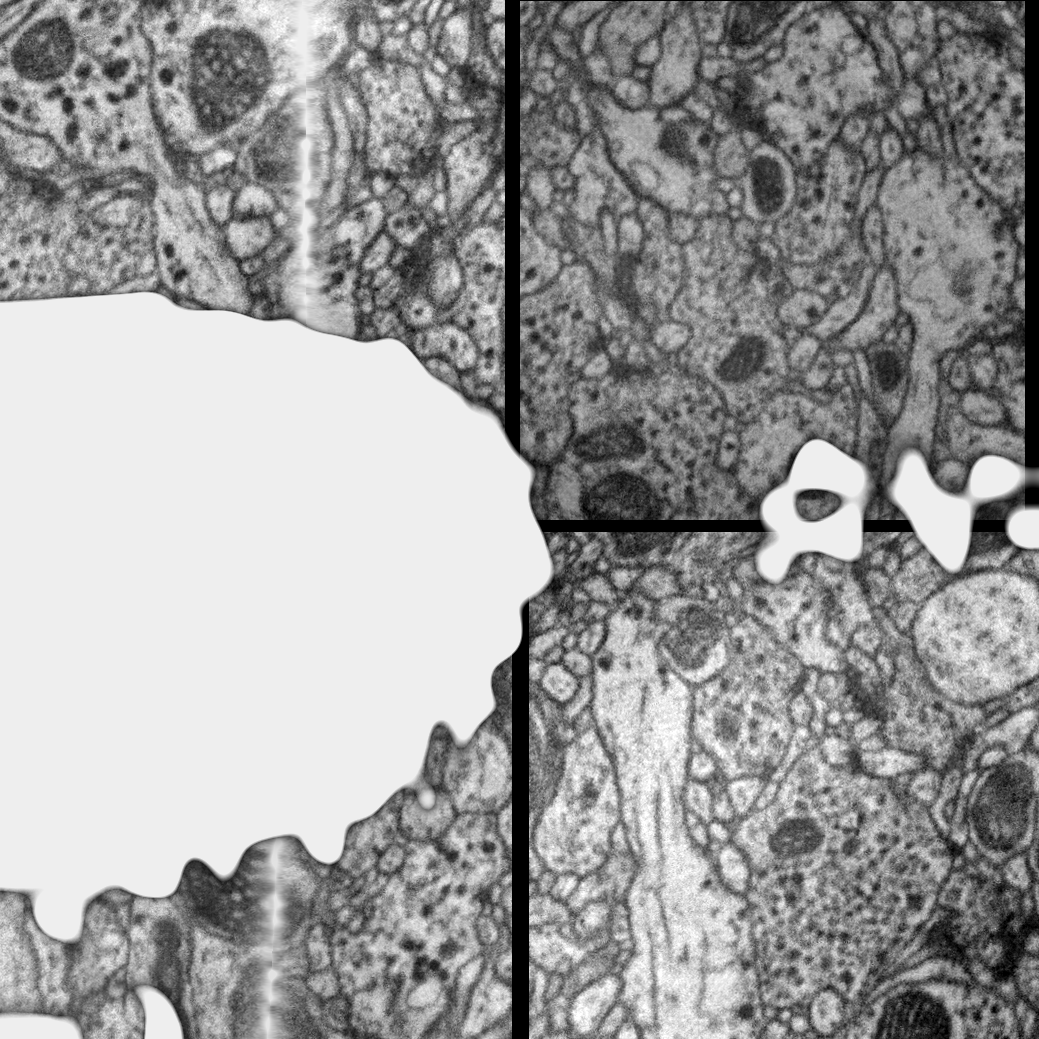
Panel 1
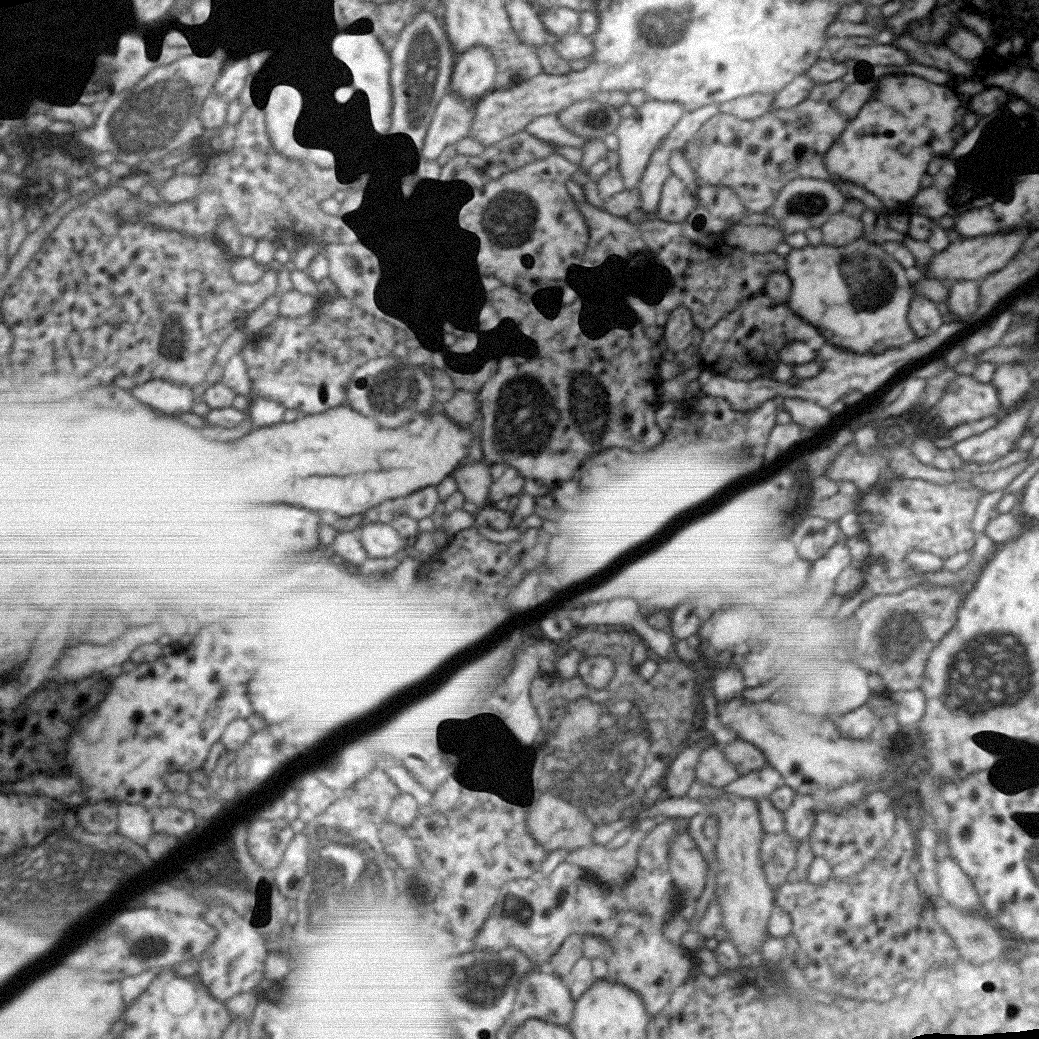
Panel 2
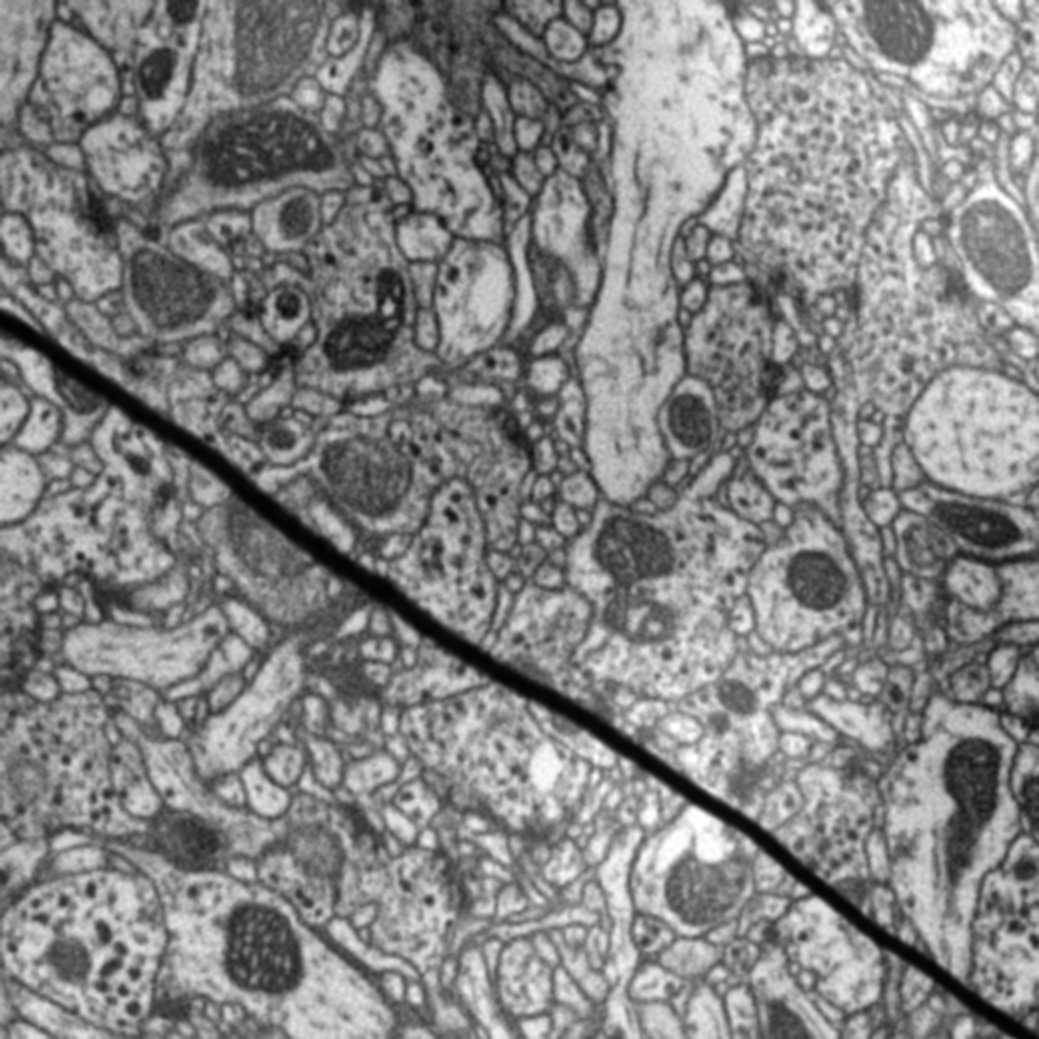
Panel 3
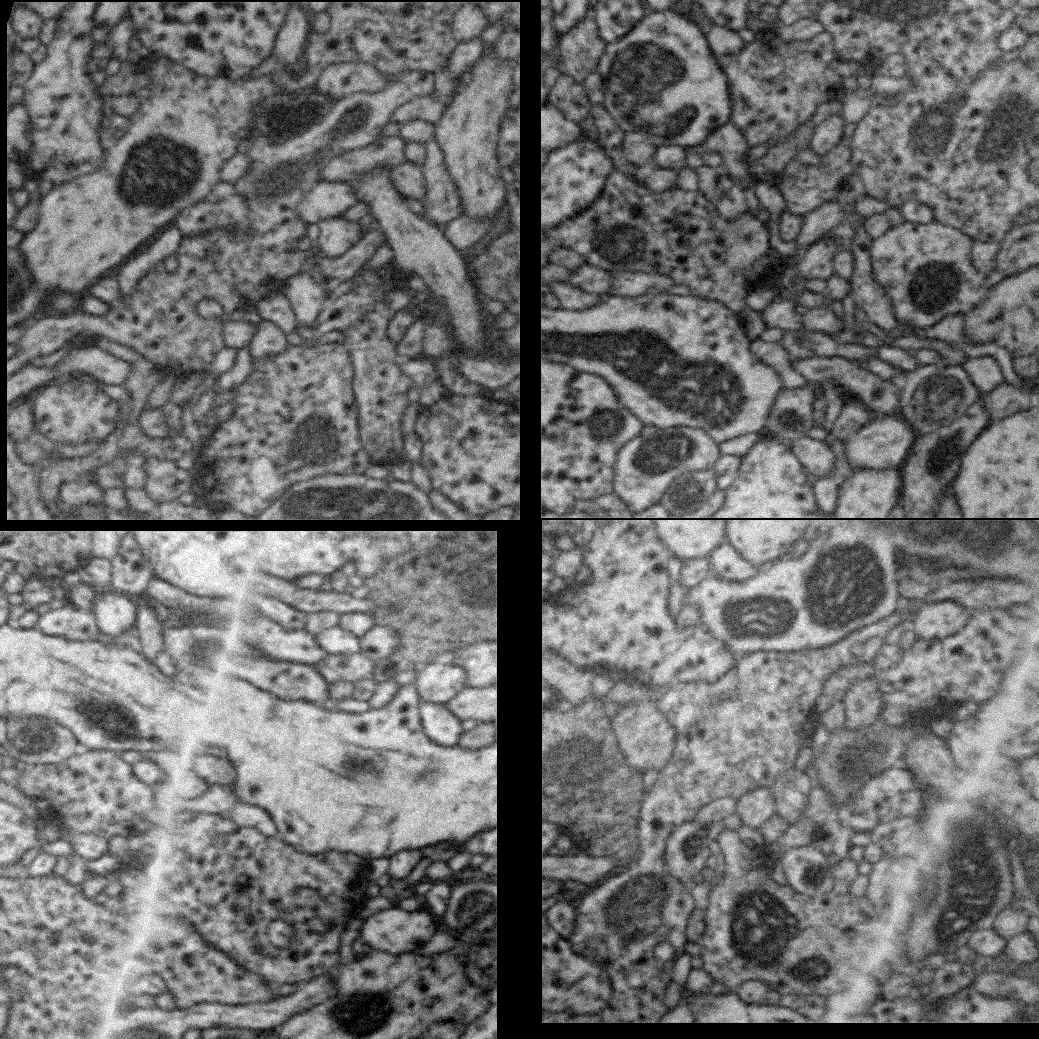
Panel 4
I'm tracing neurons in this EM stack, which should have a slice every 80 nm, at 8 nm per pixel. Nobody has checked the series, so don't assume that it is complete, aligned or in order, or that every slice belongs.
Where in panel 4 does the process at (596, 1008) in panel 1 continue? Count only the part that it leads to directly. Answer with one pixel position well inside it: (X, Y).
(437, 683)

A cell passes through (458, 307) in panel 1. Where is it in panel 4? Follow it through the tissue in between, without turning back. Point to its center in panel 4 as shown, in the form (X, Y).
(293, 419)

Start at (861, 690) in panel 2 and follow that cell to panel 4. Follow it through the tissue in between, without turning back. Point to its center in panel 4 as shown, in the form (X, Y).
(329, 200)

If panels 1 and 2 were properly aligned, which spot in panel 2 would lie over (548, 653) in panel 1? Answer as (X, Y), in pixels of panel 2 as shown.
(418, 544)

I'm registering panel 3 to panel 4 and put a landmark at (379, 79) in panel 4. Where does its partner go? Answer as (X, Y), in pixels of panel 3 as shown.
(125, 760)

